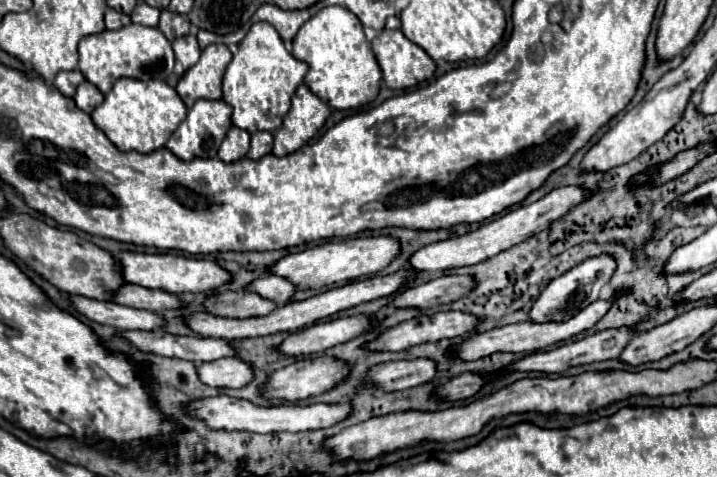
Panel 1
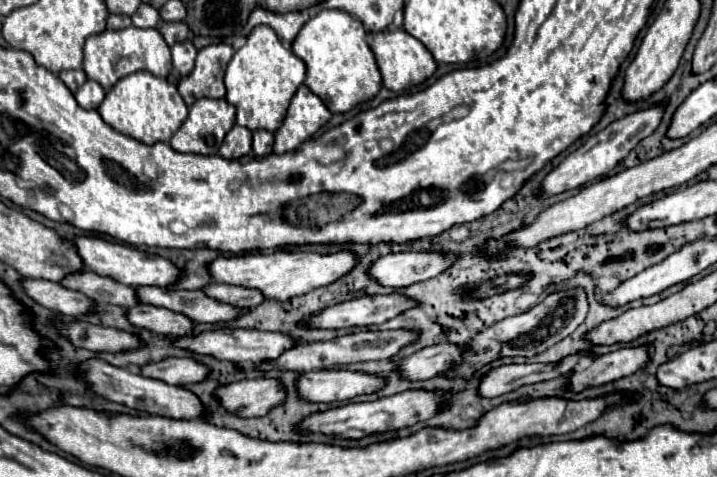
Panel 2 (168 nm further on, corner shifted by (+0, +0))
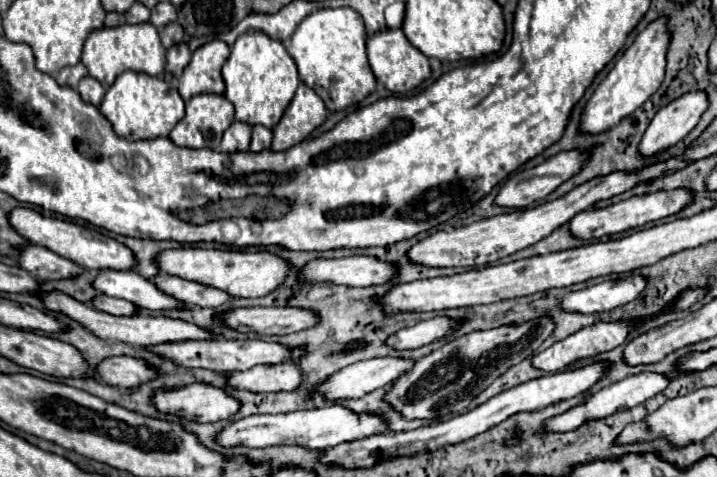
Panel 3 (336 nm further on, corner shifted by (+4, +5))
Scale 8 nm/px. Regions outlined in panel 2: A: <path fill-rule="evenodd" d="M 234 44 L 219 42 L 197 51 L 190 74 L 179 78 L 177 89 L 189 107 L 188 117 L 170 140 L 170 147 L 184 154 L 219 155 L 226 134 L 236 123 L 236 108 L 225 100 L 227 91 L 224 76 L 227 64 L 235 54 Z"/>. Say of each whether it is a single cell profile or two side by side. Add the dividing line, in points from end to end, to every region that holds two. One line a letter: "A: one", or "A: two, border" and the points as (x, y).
A: two, border (224, 99), (199, 97), (189, 107)

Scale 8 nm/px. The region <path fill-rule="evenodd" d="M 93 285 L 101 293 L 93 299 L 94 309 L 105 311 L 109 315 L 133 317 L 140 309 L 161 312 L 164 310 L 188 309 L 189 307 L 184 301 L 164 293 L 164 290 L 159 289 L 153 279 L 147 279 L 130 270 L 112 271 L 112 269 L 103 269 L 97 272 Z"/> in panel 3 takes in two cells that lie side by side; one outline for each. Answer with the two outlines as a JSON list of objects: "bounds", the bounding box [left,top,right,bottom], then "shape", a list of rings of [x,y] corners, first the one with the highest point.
[{"bounds":[93,269,189,312],"shape":[[[103,269],[97,272],[93,285],[103,295],[132,301],[138,308],[151,312],[189,307],[184,301],[164,293],[153,279],[147,279],[130,270]]]},{"bounds":[93,294,140,317],"shape":[[[103,294],[97,295],[93,299],[93,307],[98,309],[98,311],[105,311],[109,315],[124,317],[133,317],[140,310],[132,301]]]}]

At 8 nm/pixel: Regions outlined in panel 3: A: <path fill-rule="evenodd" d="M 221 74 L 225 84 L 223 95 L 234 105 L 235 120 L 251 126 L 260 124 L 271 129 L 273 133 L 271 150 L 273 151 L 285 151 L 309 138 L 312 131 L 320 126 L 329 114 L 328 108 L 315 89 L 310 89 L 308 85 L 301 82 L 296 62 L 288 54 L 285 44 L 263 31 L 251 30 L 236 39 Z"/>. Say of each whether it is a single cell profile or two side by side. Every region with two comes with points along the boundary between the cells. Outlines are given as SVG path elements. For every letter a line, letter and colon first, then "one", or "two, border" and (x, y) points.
A: two, border (300, 81), (281, 117), (271, 130)

